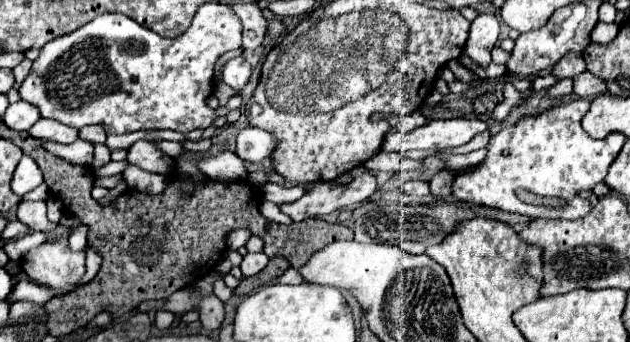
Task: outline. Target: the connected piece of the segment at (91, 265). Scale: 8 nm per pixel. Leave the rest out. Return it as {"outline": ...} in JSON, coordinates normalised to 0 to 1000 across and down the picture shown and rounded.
{"outline":[[[138,716],[135,734],[137,734],[137,798],[130,813],[130,822],[127,822],[125,836],[141,827],[146,816],[149,816],[162,769],[162,754],[149,728],[146,728],[146,722],[143,722],[143,716]]]}

